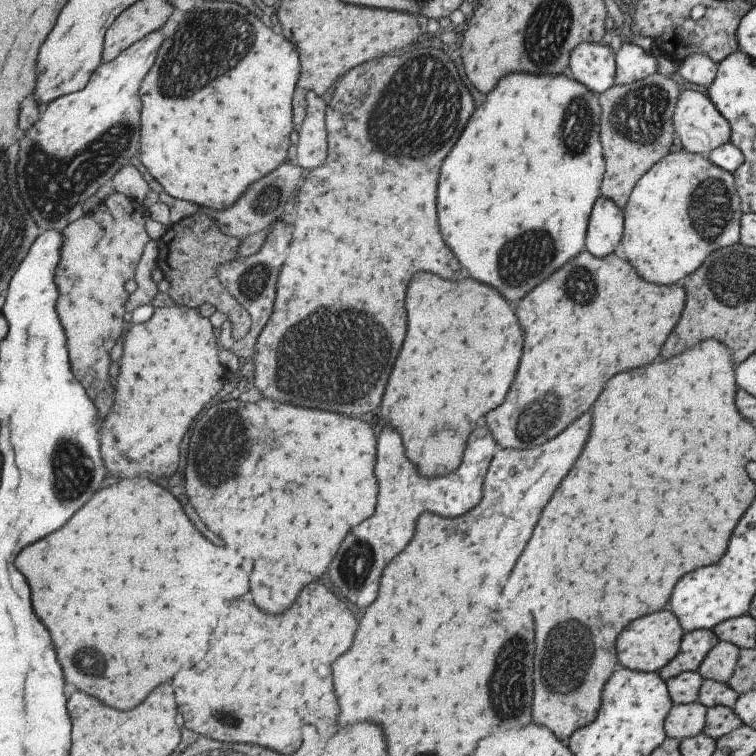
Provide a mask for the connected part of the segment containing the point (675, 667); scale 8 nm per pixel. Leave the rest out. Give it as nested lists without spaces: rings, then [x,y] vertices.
[[[697,629],[682,633],[679,652],[663,667],[658,675],[666,681],[685,671],[695,671],[709,652],[718,642],[712,629]]]

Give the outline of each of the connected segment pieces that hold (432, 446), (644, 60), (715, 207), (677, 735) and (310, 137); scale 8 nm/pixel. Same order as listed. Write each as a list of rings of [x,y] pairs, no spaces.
[[[419,272],[409,286],[409,340],[401,350],[393,376],[381,402],[381,418],[405,436],[409,460],[421,468],[421,476],[453,474],[463,462],[469,436],[479,420],[499,408],[517,376],[523,350],[523,330],[509,302],[491,286],[473,278],[447,282],[427,272]]]
[[[621,42],[616,56],[616,85],[623,86],[657,72],[657,58],[629,42]]]
[[[685,150],[669,152],[657,160],[631,190],[623,208],[623,234],[618,253],[641,280],[651,284],[677,284],[683,276],[697,270],[713,250],[738,242],[741,215],[741,200],[732,173],[711,164],[702,154]]]
[[[698,701],[672,704],[665,715],[663,730],[666,738],[678,741],[697,736],[705,724],[706,707]]]
[[[309,94],[309,106],[303,117],[299,140],[296,146],[296,162],[306,171],[325,164],[329,154],[326,112],[328,101],[325,96]]]

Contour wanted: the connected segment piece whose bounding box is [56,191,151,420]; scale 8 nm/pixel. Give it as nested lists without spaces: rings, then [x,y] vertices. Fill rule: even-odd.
[[[114,191],[94,213],[87,213],[64,231],[65,242],[61,250],[63,259],[56,278],[57,286],[60,288],[57,312],[60,313],[65,334],[69,336],[73,372],[77,372],[77,380],[81,380],[85,388],[91,388],[89,392],[93,392],[93,400],[97,400],[97,408],[101,408],[101,420],[105,420],[115,406],[117,390],[111,384],[111,350],[115,348],[125,326],[125,304],[130,296],[125,290],[125,282],[136,276],[145,247],[151,240],[145,228],[148,217],[149,213],[143,204]]]

